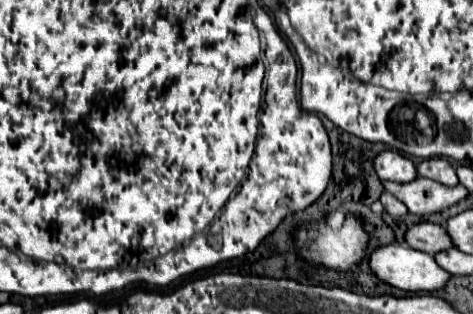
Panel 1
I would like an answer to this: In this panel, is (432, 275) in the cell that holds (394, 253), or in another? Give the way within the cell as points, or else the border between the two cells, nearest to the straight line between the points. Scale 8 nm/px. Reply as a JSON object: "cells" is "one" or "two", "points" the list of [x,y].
{"cells":"one","points":[[413,266]]}

